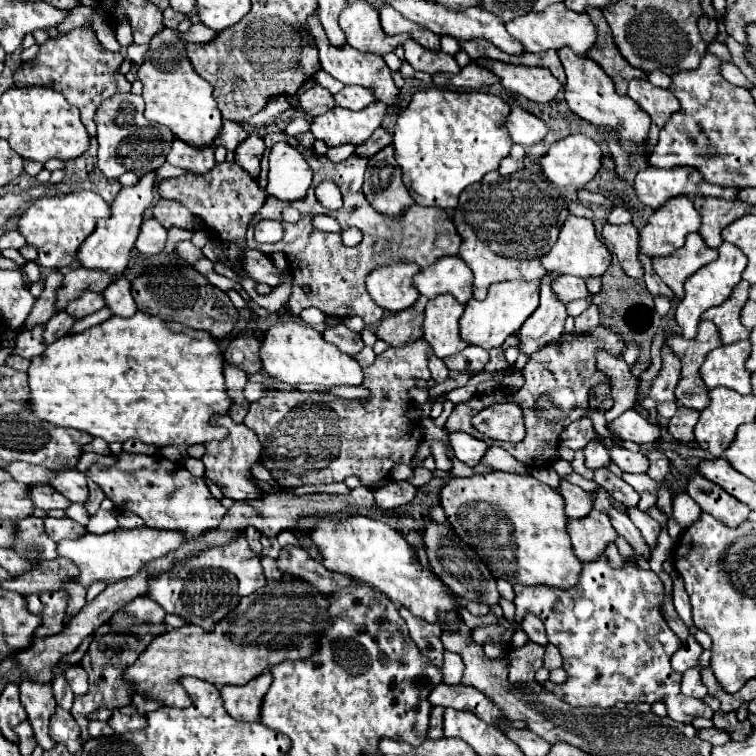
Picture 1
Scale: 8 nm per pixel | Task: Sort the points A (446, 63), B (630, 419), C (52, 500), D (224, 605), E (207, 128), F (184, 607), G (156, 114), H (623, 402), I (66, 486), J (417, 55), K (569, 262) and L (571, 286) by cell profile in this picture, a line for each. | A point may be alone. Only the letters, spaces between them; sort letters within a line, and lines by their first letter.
A J
B
C
D F
E G
H
I
K
L

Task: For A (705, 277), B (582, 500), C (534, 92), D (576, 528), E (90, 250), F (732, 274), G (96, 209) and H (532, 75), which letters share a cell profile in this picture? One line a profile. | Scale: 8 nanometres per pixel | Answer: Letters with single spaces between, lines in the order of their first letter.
A F
B
C H
D
E
G

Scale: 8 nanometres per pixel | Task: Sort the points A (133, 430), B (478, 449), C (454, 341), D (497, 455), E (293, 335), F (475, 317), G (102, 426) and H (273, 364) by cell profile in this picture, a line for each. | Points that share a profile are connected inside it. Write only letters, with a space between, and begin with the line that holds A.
A G
B
C
D
E H
F

